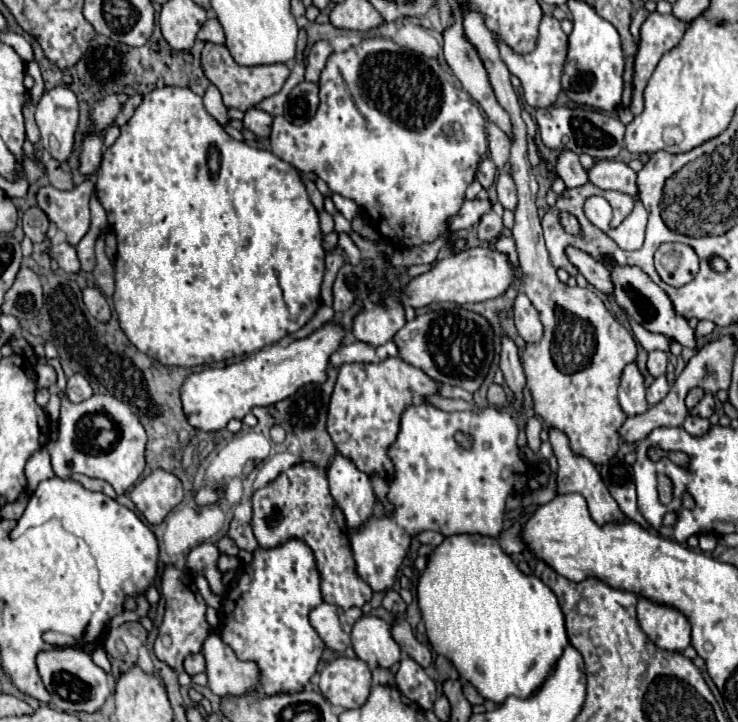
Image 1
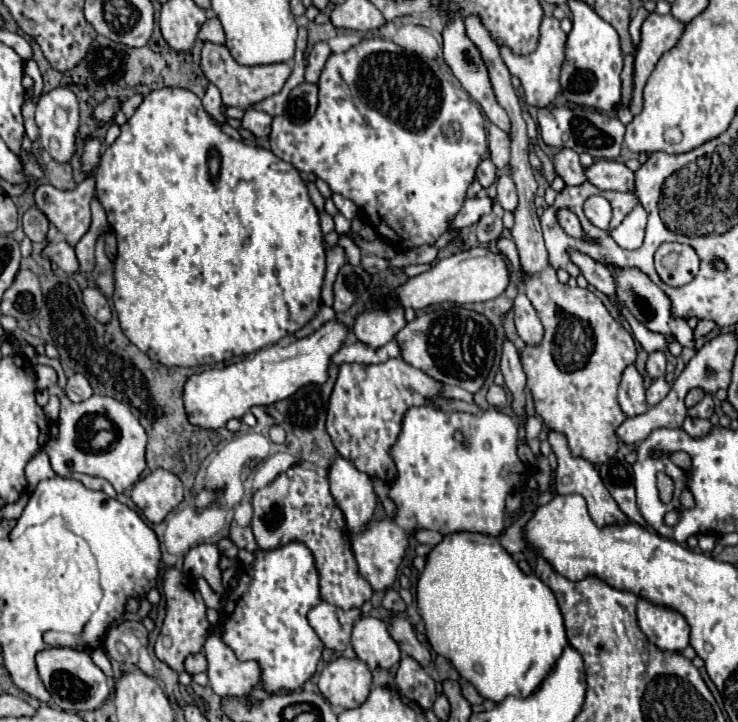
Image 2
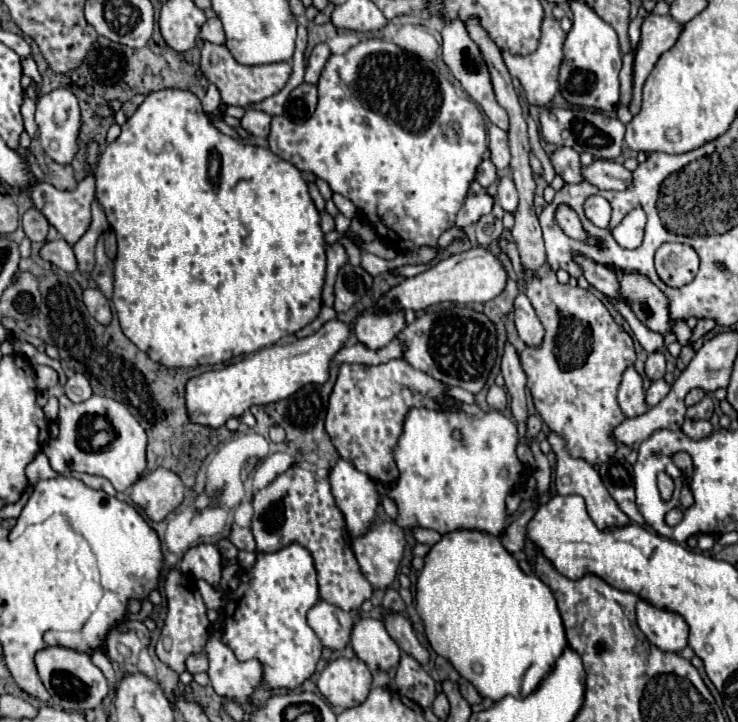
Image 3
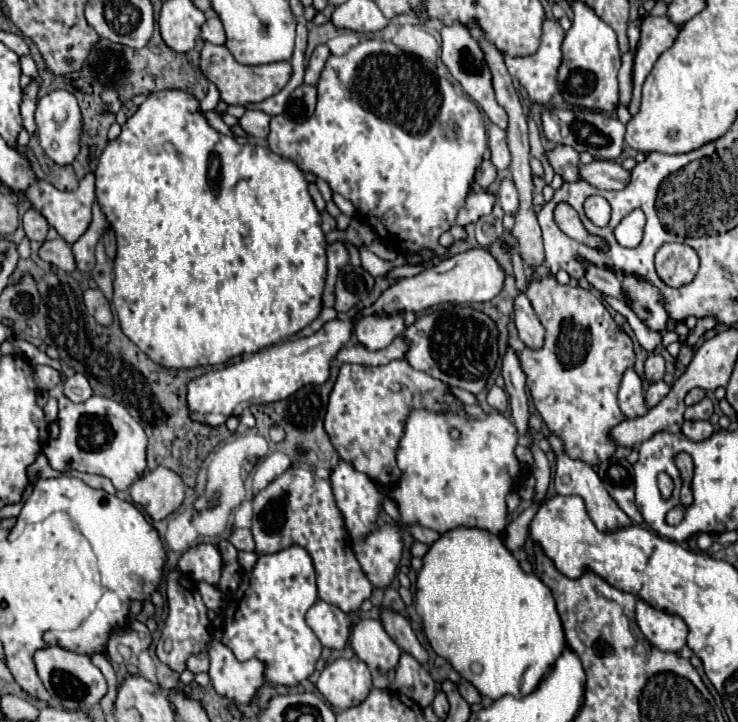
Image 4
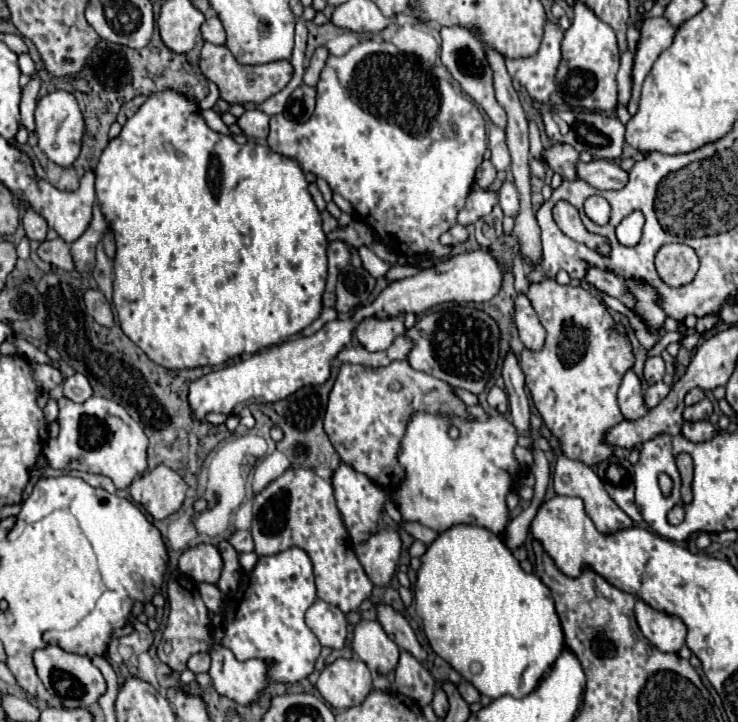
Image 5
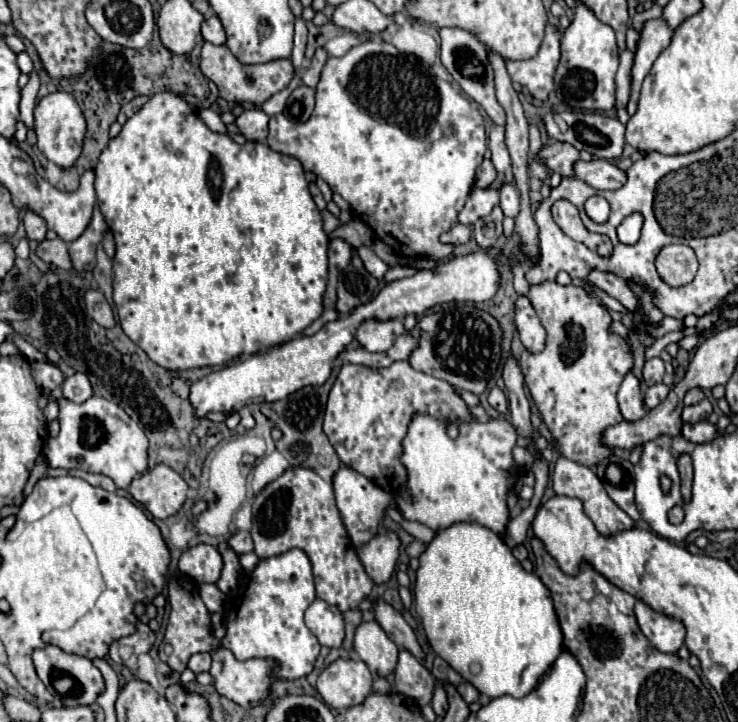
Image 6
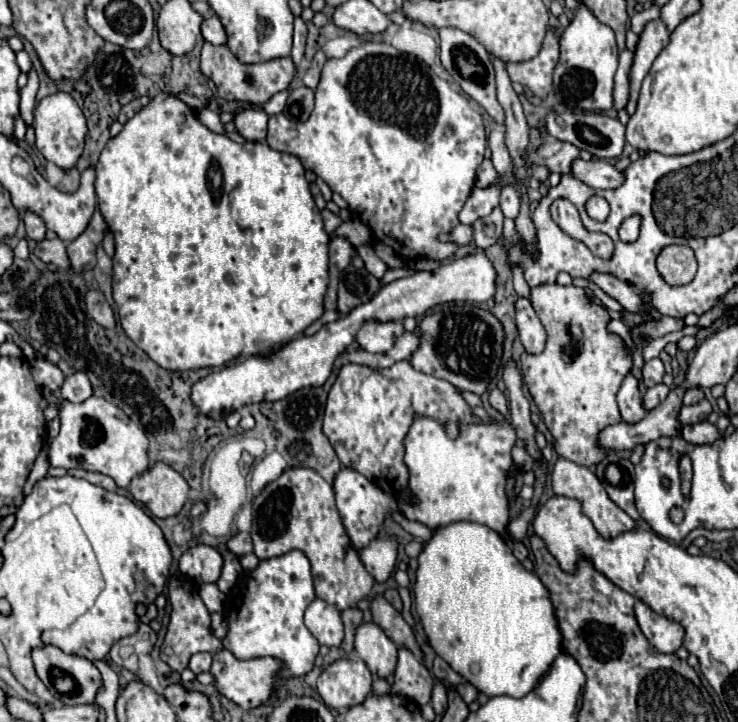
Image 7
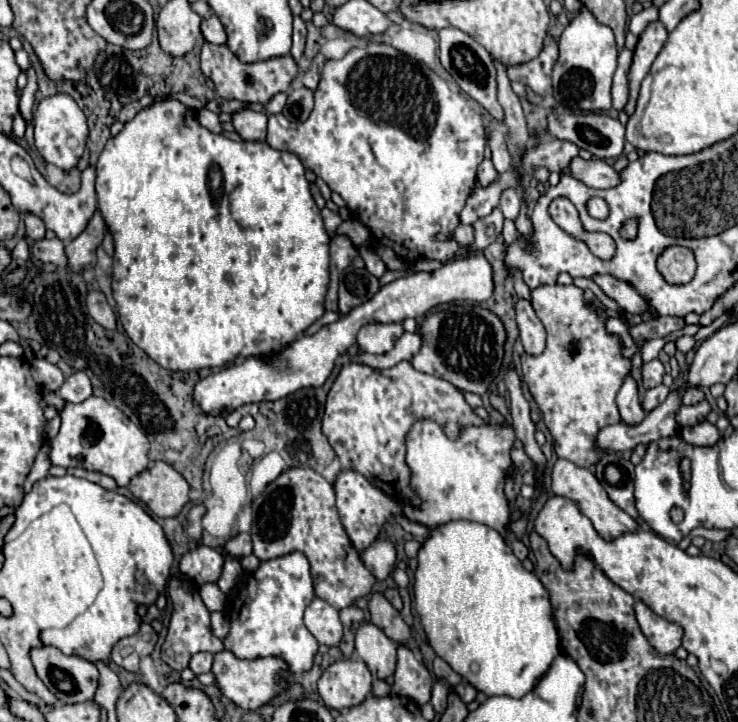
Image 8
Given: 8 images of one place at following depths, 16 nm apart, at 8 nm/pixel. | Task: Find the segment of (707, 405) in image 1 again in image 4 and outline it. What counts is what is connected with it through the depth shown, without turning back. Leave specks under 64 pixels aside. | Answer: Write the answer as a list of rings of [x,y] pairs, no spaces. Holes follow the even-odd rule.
[[[704,398],[698,404],[688,406],[686,412],[684,412],[686,420],[708,420],[710,416],[712,416],[712,402],[710,402],[710,398]]]

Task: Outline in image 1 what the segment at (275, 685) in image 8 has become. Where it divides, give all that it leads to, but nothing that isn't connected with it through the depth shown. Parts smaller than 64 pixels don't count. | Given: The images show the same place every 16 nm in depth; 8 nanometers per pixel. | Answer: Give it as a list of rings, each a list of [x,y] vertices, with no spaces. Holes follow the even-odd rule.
[[[216,634],[208,636],[202,648],[206,656],[206,674],[210,690],[218,696],[244,696],[258,684],[258,664],[242,662],[232,648],[224,644]]]

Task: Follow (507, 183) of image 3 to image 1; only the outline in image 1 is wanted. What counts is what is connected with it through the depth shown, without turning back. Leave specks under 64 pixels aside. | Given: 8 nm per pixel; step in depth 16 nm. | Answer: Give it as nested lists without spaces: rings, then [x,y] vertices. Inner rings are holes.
[[[502,172],[498,176],[498,182],[496,182],[496,188],[498,188],[498,202],[506,208],[506,210],[514,210],[518,200],[516,200],[516,184],[512,180],[510,174]]]

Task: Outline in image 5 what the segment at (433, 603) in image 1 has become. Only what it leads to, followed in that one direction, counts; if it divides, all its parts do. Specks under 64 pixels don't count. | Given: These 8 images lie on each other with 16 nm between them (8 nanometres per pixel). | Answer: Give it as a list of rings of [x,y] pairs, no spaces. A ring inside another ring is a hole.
[[[456,524],[440,532],[420,562],[414,598],[432,650],[488,698],[500,698],[504,694],[522,698],[532,692],[564,648],[560,620],[542,580],[522,570],[498,534],[476,524]]]

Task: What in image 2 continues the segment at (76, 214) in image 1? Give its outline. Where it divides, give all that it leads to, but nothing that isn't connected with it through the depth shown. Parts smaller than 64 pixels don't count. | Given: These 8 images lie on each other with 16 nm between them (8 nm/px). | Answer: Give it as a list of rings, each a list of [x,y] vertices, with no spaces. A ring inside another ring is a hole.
[[[88,174],[74,190],[70,192],[62,192],[58,188],[54,188],[52,184],[40,184],[36,190],[34,190],[34,202],[36,206],[46,214],[46,218],[50,220],[50,224],[54,224],[64,236],[66,236],[66,242],[68,244],[76,244],[84,234],[86,230],[90,228],[90,202],[94,198],[94,178],[92,174]]]

